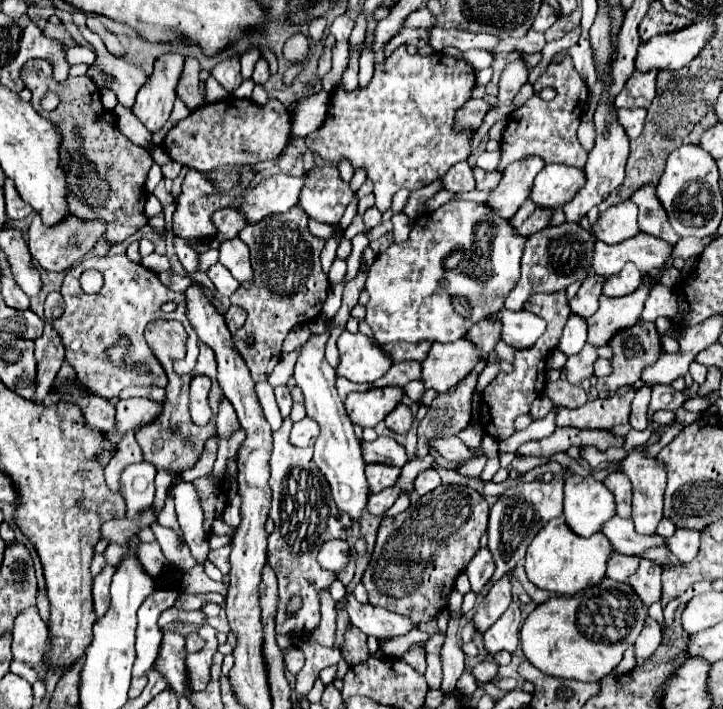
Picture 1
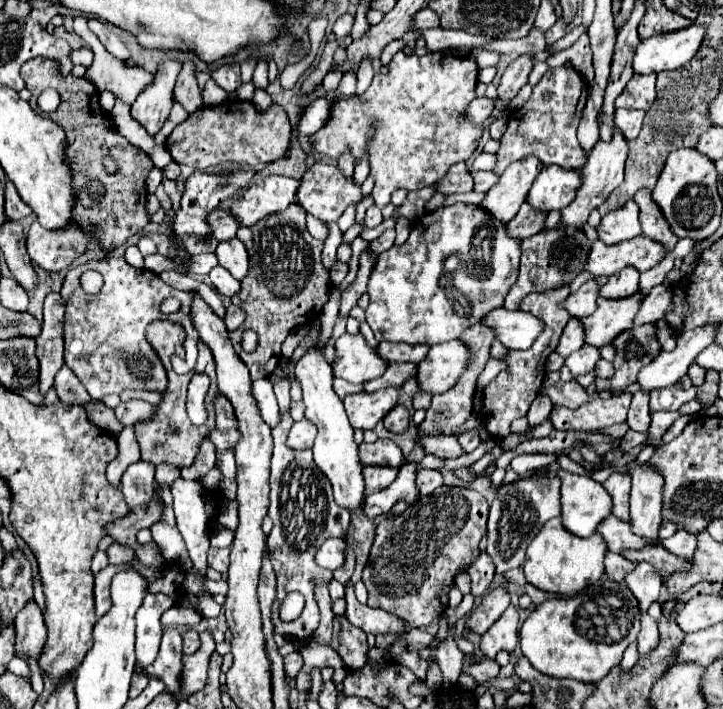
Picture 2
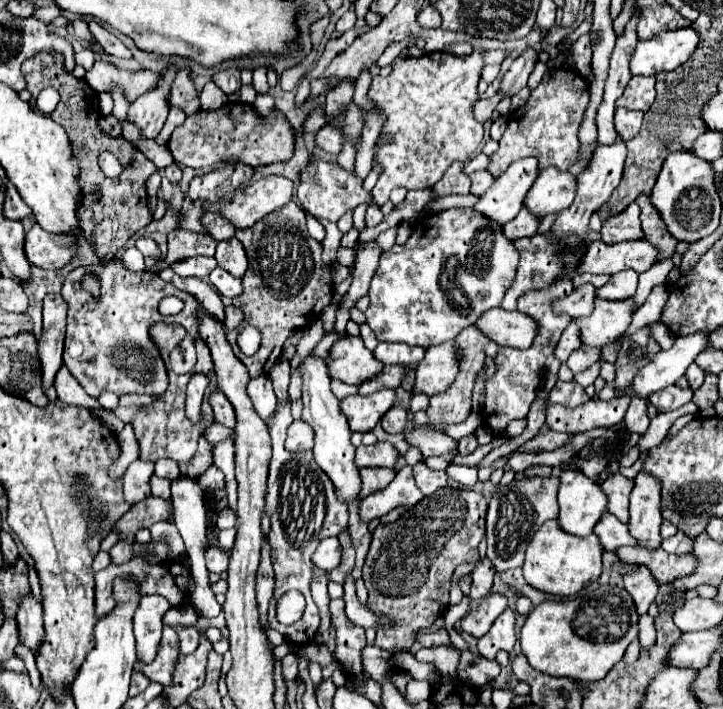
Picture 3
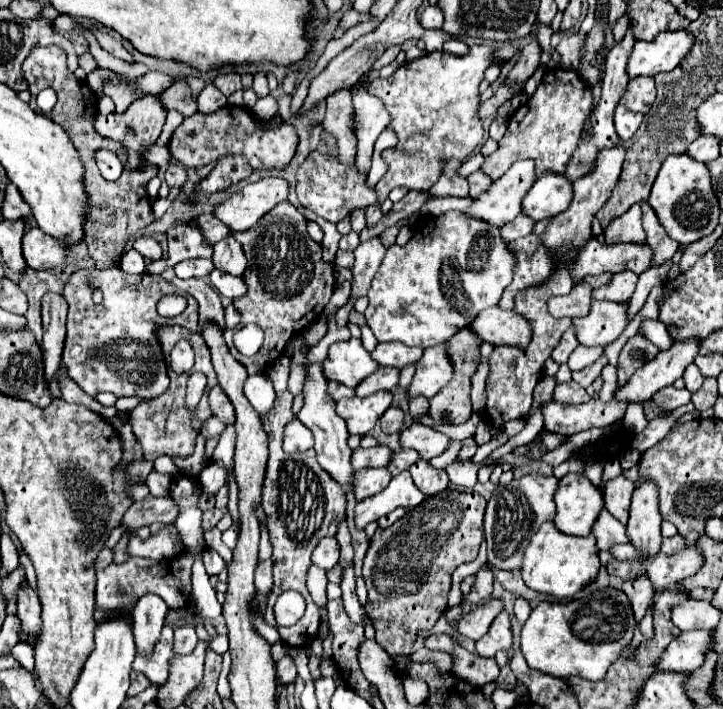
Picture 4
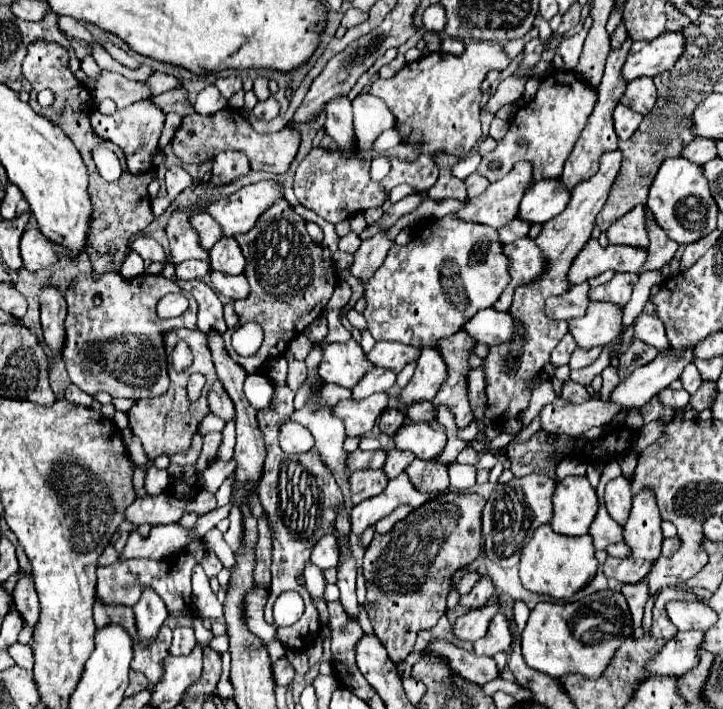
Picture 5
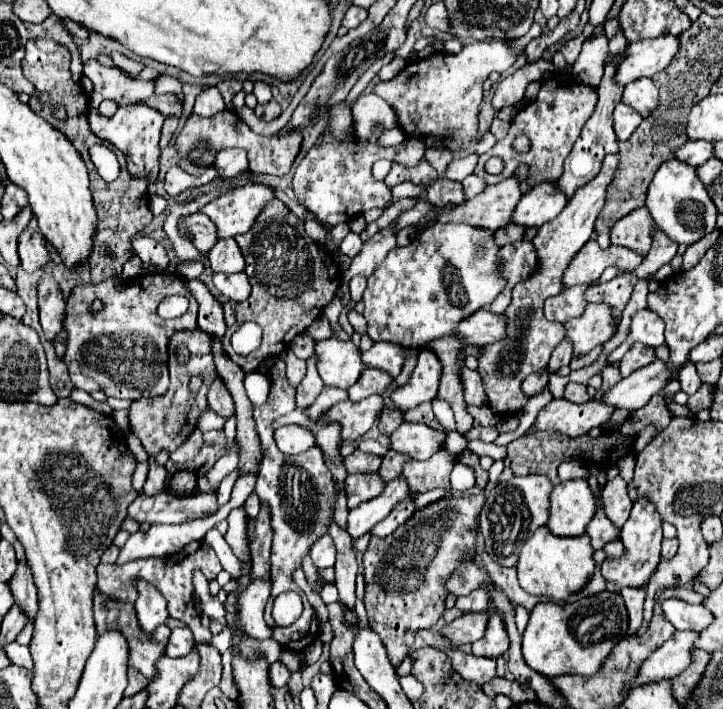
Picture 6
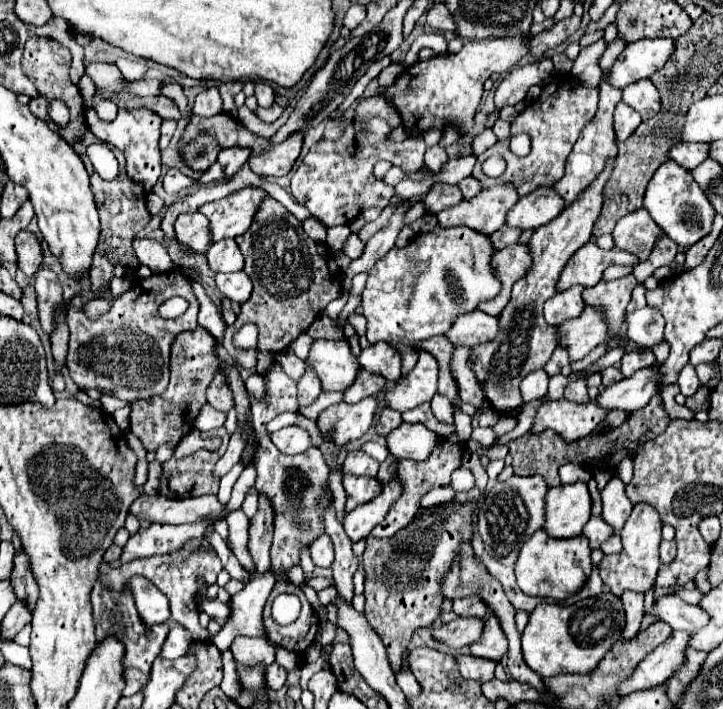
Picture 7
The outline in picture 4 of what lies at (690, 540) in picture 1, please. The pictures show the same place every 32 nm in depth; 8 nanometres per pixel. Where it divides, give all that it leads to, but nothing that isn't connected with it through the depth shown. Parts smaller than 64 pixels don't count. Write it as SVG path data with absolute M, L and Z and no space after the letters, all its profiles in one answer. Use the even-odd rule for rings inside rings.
M672 536L672 538L664 538L664 542L662 542L662 552L664 554L676 554L678 550L682 550L682 536Z

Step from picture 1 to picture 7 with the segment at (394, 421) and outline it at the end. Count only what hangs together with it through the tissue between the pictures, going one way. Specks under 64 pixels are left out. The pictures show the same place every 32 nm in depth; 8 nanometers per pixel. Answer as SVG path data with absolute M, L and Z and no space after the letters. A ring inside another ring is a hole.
M384 408L384 410L380 412L378 422L376 422L376 434L378 434L378 436L386 436L386 434L390 434L390 430L394 430L394 426L400 426L400 424L402 424L400 414L394 412L394 410Z

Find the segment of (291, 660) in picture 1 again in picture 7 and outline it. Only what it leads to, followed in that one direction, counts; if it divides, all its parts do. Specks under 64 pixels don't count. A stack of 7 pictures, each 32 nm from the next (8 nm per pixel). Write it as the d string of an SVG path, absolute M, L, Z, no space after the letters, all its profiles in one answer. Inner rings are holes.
M270 664L264 668L264 686L268 690L280 690L286 682L286 670L278 664Z

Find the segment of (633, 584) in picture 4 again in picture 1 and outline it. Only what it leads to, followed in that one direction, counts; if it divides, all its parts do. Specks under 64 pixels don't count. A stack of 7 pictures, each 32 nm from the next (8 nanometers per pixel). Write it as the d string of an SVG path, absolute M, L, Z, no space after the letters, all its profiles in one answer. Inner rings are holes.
M640 560L638 570L632 576L628 576L628 584L638 594L638 598L642 600L642 604L646 608L650 604L658 602L662 596L660 574L662 574L662 570L658 570L656 564L652 564L650 560Z

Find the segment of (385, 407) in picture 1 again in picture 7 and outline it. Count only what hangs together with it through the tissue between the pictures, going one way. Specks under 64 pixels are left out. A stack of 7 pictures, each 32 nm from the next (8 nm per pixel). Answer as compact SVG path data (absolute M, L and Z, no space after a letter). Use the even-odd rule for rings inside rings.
M374 396L350 406L346 402L334 404L320 412L316 428L322 436L330 436L336 446L344 446L350 440L360 438L372 424L378 402Z

